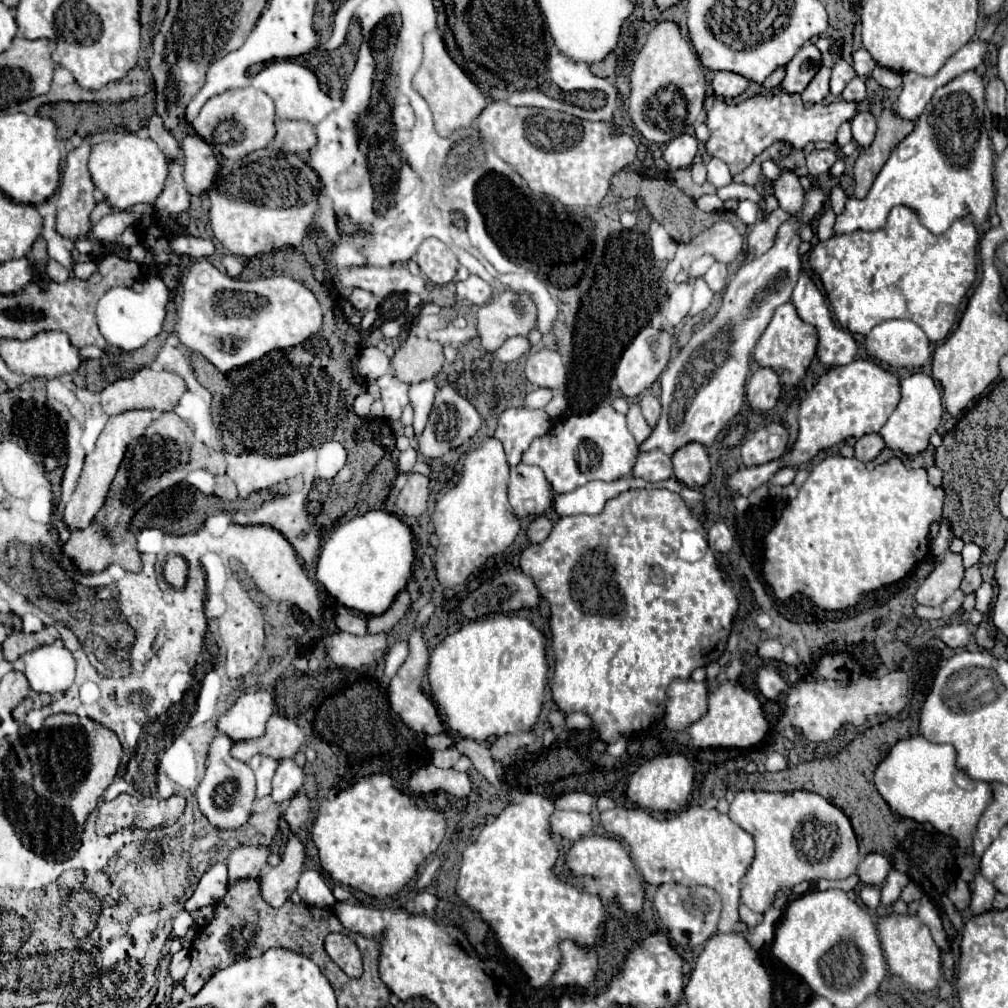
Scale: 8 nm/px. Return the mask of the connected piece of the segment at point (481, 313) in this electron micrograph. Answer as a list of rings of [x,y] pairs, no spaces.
[[[503,291],[477,311],[477,331],[483,349],[495,351],[513,335],[527,335],[537,321],[537,307],[529,295]]]

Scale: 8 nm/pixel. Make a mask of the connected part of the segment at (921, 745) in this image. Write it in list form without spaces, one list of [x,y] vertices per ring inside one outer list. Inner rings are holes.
[[[921,735],[909,737],[891,747],[889,755],[875,771],[875,785],[895,813],[919,823],[931,823],[937,831],[955,837],[959,847],[967,853],[971,853],[977,821],[993,801],[989,783],[969,779],[955,765],[955,749],[951,745],[937,745]],[[959,779],[965,779],[965,787]]]

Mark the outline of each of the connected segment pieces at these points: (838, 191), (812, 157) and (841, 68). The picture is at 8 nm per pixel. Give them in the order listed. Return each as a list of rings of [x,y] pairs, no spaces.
[[[841,187],[831,189],[831,205],[833,205],[833,211],[835,211],[837,215],[843,213],[843,209],[845,209],[845,201],[847,201],[847,195],[845,195],[845,191],[843,191]]]
[[[811,151],[809,155],[807,155],[807,169],[809,169],[809,175],[813,175],[813,177],[817,177],[817,175],[823,175],[823,173],[827,173],[831,167],[833,167],[833,163],[837,161],[837,155],[833,153],[833,151]]]
[[[839,59],[835,65],[833,65],[833,75],[831,75],[831,95],[833,97],[839,97],[841,91],[845,89],[845,85],[857,77],[855,69],[845,61],[845,59]]]

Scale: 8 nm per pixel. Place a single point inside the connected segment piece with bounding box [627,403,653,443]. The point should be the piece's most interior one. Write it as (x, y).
(636, 422)

